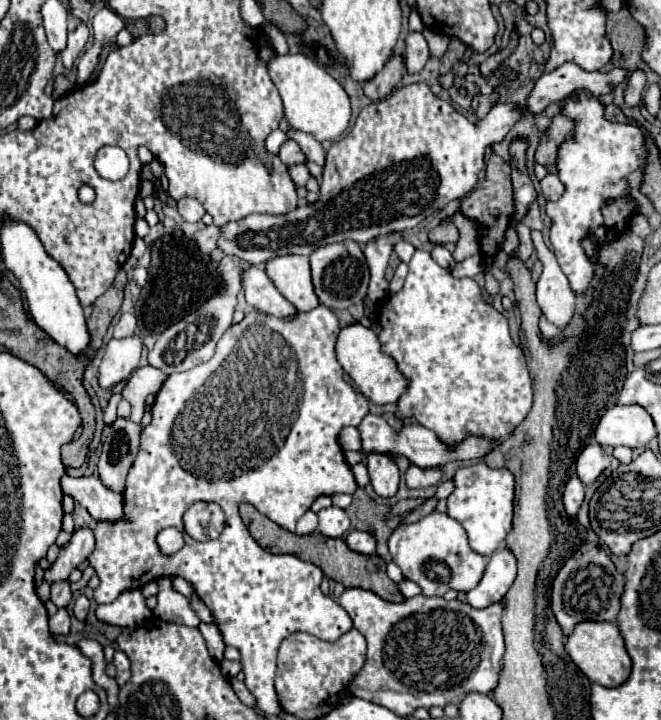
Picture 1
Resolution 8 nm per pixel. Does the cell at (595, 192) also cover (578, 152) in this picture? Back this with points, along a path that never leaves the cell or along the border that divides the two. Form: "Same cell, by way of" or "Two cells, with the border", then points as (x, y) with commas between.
Same cell, by way of (587, 172)

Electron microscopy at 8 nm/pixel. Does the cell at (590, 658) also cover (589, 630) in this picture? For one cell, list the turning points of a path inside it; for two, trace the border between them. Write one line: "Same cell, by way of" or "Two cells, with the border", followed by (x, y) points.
Same cell, by way of (580, 632)

